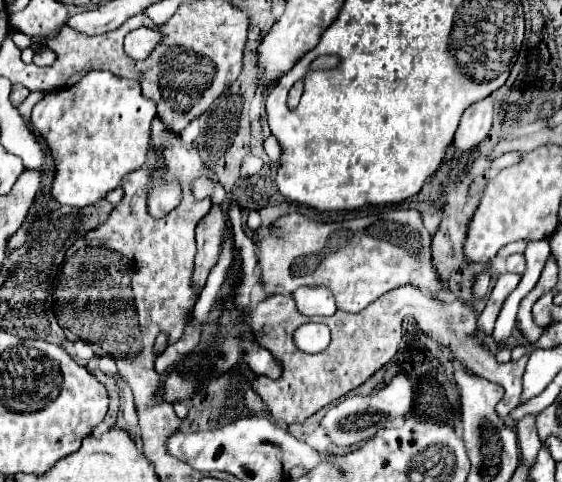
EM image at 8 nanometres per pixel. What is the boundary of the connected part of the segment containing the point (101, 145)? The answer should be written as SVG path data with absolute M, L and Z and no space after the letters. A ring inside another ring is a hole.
M104 70L88 72L78 84L68 88L68 92L70 96L50 94L42 102L38 102L32 108L34 118L30 116L30 122L34 120L34 130L46 138L48 148L56 158L56 178L52 182L52 196L58 204L84 208L88 204L94 204L96 200L102 200L106 192L120 186L122 178L128 172L138 170L146 164L152 140L150 122L156 116L156 104L142 96L138 80L128 80Z

